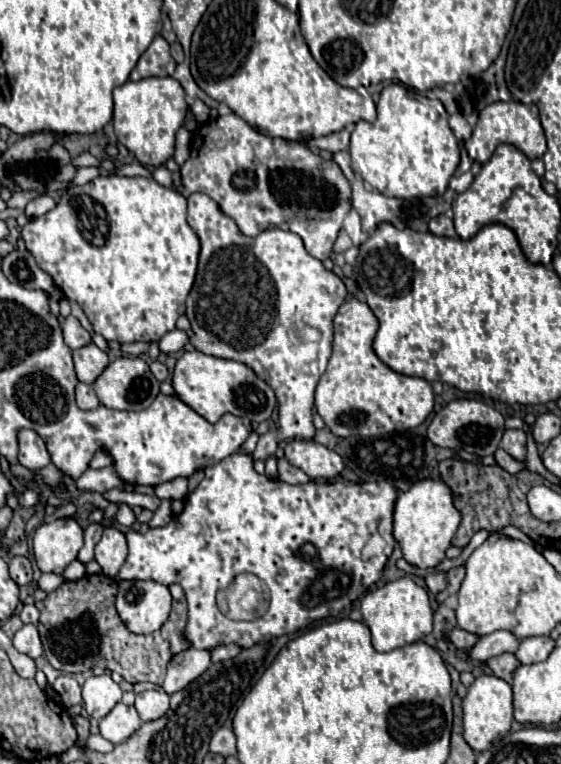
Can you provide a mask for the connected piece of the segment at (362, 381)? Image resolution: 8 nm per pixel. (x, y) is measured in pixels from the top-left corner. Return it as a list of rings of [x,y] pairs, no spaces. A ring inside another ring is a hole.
[[[358,298],[346,300],[334,318],[334,346],[326,372],[322,374],[316,388],[316,410],[320,410],[322,420],[336,436],[382,436],[394,430],[406,430],[420,426],[434,408],[432,386],[424,378],[404,376],[388,368],[374,352],[372,342],[378,332],[378,318],[368,308],[366,302]]]

